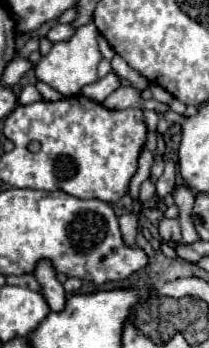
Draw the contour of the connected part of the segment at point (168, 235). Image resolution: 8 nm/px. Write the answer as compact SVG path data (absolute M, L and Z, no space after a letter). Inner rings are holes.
M163 218L161 224L159 224L159 234L161 234L163 242L181 242L181 228L179 228L179 220Z

